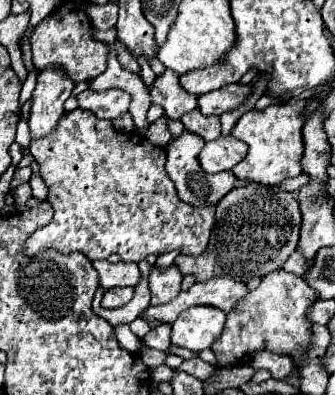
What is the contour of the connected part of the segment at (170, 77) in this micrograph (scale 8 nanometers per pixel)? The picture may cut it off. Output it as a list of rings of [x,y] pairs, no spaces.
[[[170,69],[158,75],[154,85],[148,91],[152,95],[152,103],[162,105],[166,111],[166,117],[170,119],[180,119],[186,111],[192,111],[198,103],[198,97],[182,89],[180,75]]]

